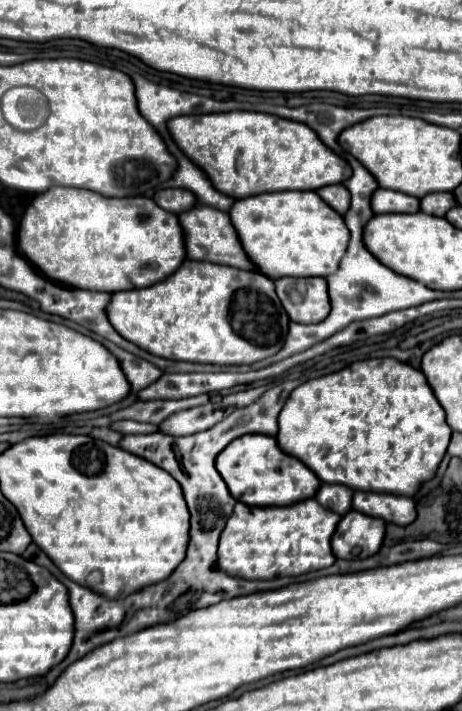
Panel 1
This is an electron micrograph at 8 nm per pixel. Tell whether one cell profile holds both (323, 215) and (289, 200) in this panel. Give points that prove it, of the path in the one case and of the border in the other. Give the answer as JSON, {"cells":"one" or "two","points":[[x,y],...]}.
{"cells":"one","points":[[301,215]]}

